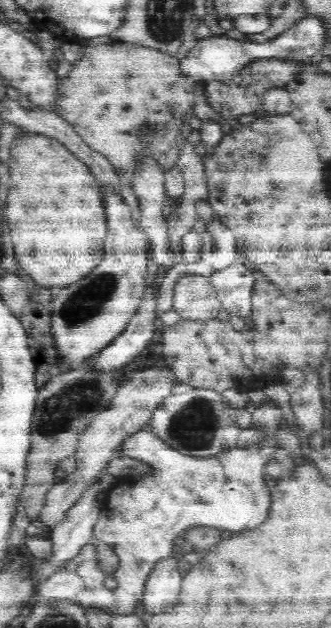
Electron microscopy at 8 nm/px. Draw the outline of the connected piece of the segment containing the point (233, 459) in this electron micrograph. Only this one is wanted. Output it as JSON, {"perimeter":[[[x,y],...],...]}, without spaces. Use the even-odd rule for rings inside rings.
{"perimeter":[[[252,427],[239,432],[239,444],[231,449],[211,456],[191,456],[179,452],[167,441],[161,439],[155,431],[138,430],[130,434],[121,444],[120,449],[124,456],[135,458],[143,464],[147,464],[147,472],[139,475],[139,478],[128,486],[110,487],[109,498],[101,506],[97,522],[93,525],[93,542],[82,546],[79,553],[70,559],[57,564],[57,568],[41,582],[38,592],[52,599],[63,599],[82,605],[84,608],[103,608],[107,612],[133,612],[135,606],[140,606],[145,581],[158,560],[171,557],[173,540],[185,527],[191,525],[209,525],[229,530],[241,530],[241,528],[253,528],[261,524],[268,515],[270,496],[268,487],[263,479],[263,467],[269,459],[273,458],[273,450],[277,448],[274,438],[262,438]],[[95,542],[105,542],[110,546],[119,558],[119,564],[113,574],[115,586],[111,588],[107,582],[107,576],[95,561]]]}

